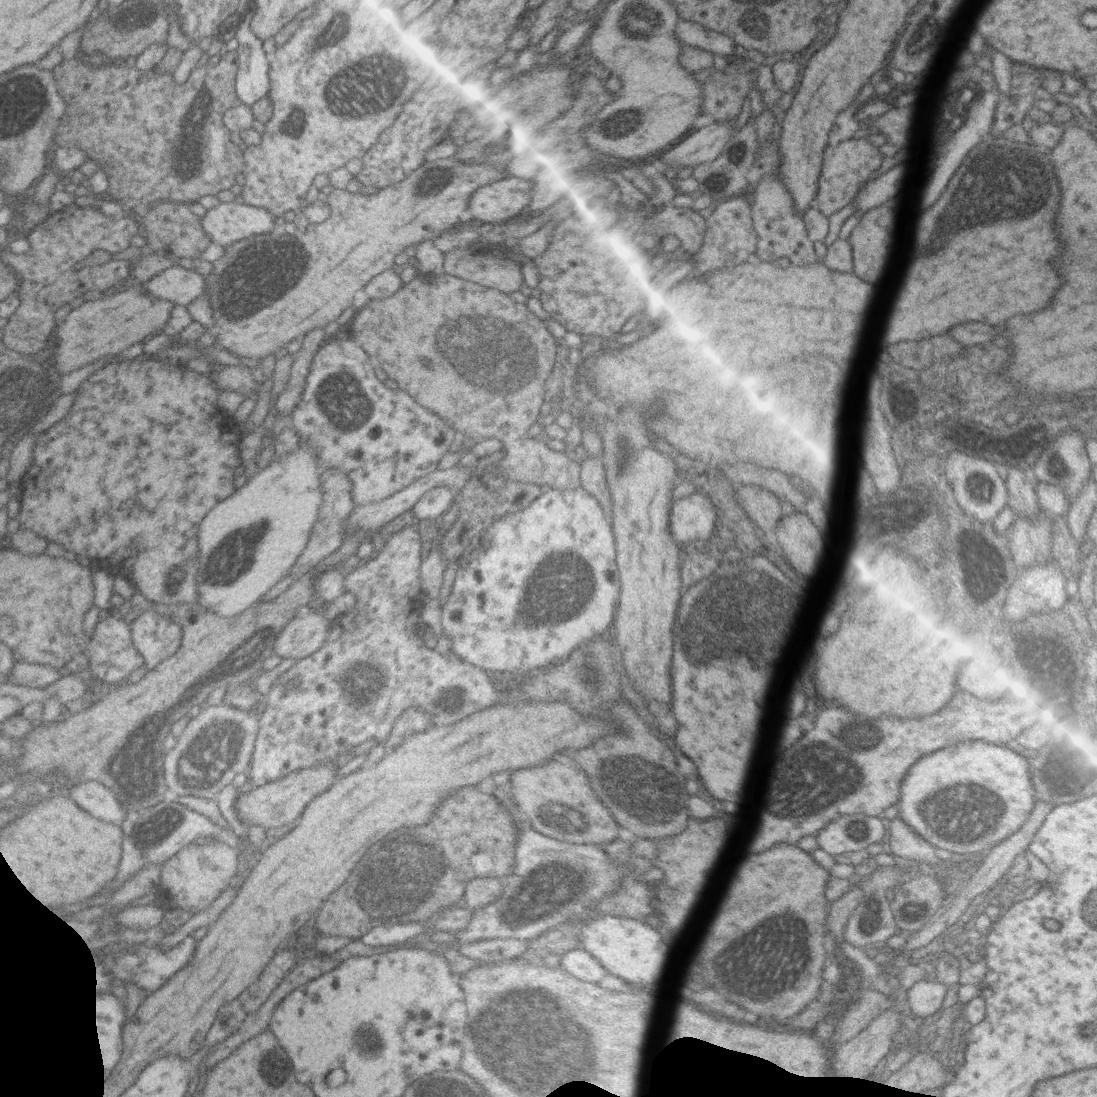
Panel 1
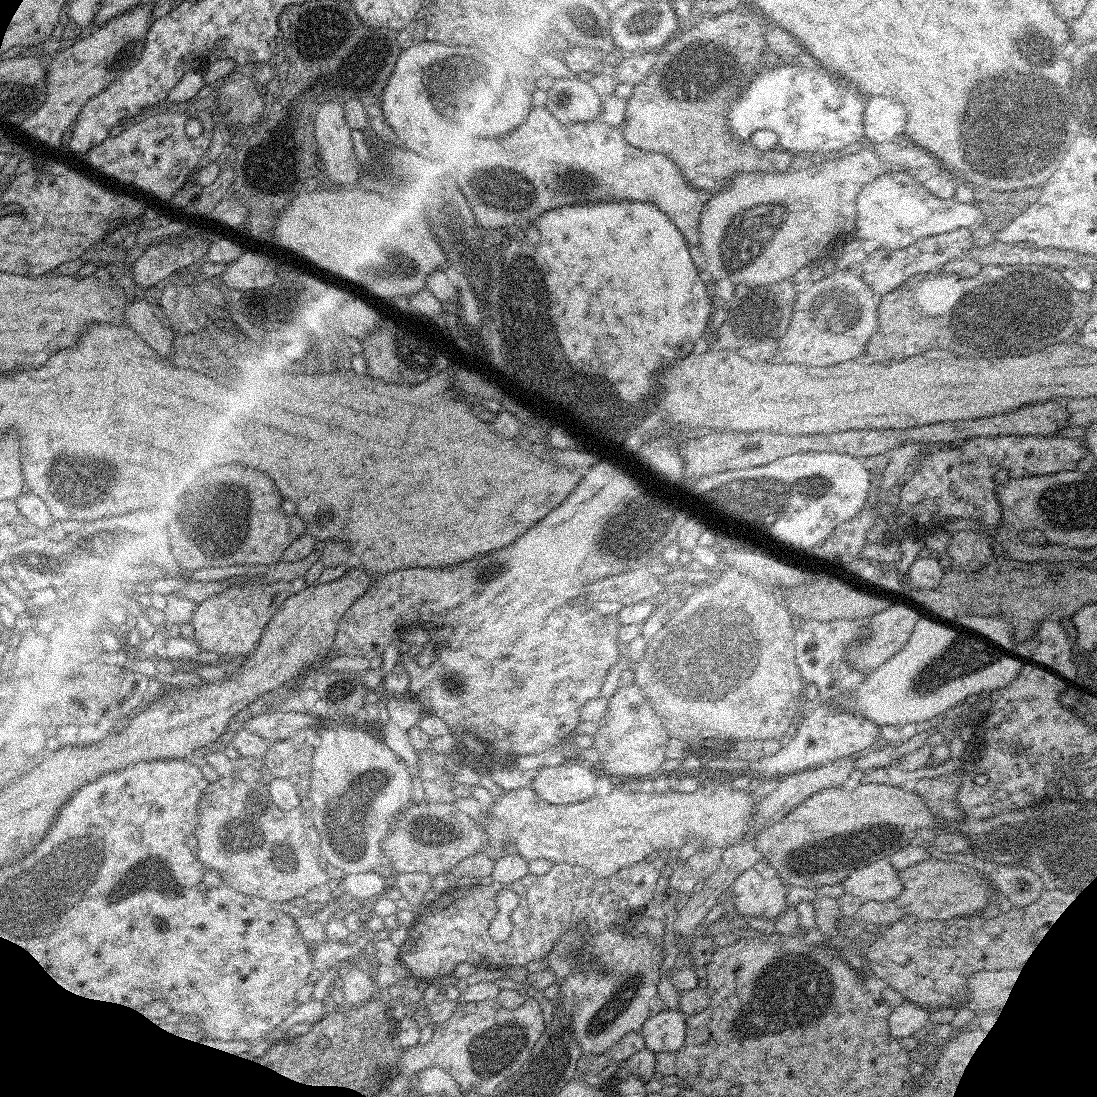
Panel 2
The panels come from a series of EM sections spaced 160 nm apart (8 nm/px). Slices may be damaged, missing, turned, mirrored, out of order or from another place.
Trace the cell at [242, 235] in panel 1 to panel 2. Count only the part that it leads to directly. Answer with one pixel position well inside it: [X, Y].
[754, 897]

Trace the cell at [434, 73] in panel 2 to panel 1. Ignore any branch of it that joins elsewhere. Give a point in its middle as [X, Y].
[960, 802]

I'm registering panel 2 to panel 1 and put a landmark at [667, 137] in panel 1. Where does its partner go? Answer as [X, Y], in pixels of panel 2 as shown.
[373, 743]

